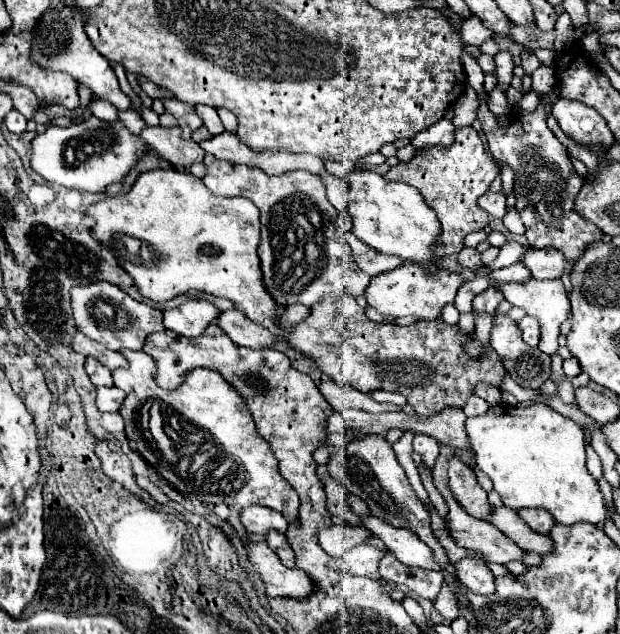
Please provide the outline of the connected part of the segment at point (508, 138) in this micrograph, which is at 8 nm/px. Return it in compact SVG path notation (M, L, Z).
M478 96L480 108L478 108L478 120L482 122L482 130L488 140L490 154L510 166L514 170L516 182L516 210L526 226L526 238L530 246L534 248L556 248L564 254L566 260L576 260L584 248L590 242L596 242L602 238L602 230L598 226L592 226L592 222L580 218L574 210L576 194L580 192L582 178L576 174L566 146L554 136L554 132L548 128L546 118L552 112L554 100L542 98L536 110L532 112L514 112L512 122L508 126L498 124L498 118L486 108L486 102L482 96Z

